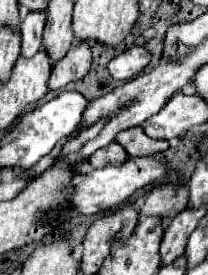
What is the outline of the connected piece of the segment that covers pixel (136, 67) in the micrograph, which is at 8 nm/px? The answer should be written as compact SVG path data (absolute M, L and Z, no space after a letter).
M131 46L125 52L117 54L107 68L115 80L125 82L125 80L131 80L133 76L139 76L149 64L149 60L151 60L151 54L143 46Z

